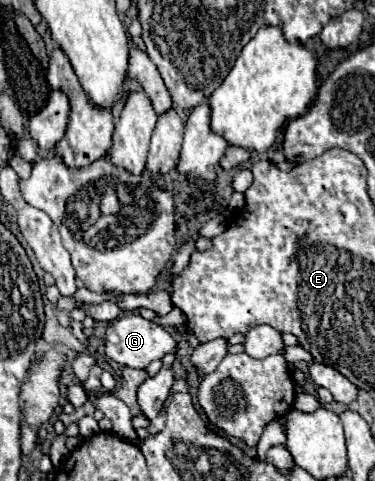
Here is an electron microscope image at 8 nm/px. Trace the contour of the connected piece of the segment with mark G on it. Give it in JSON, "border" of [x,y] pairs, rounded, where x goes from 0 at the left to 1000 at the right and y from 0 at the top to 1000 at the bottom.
{"border":[[[363,649],[331,653],[325,661],[304,665],[283,682],[283,732],[277,736],[283,744],[315,753],[320,761],[384,769],[405,748],[432,748],[443,736],[469,736],[469,732],[475,732],[475,711],[459,703],[459,694],[427,674],[411,674]]]}

